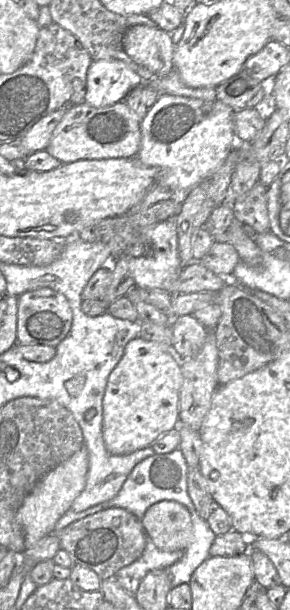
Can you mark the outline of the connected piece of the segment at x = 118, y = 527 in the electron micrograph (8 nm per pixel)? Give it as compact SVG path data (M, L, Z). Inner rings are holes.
M118 507L88 515L56 532L56 535L61 549L69 553L73 565L91 569L102 580L115 578L118 570L140 558L147 542L141 519Z

